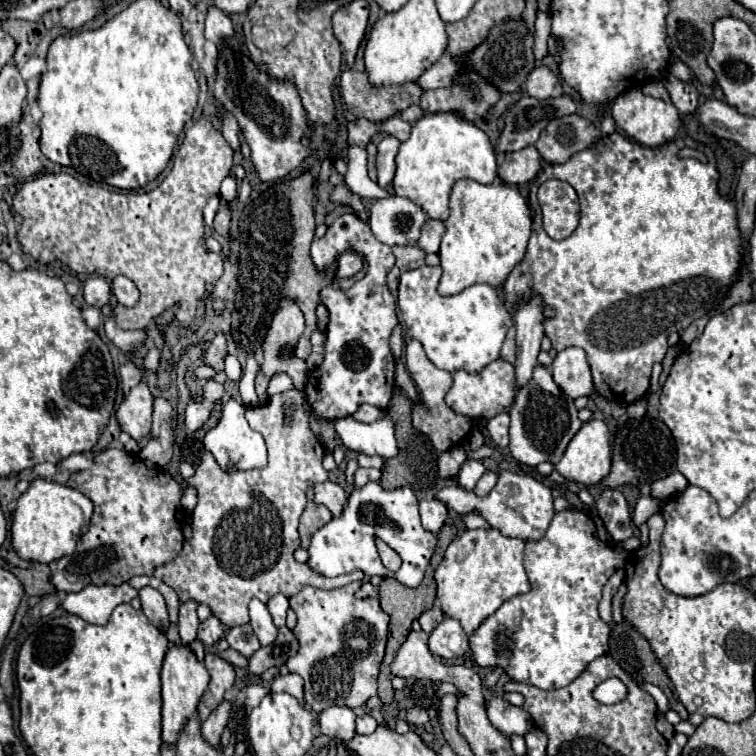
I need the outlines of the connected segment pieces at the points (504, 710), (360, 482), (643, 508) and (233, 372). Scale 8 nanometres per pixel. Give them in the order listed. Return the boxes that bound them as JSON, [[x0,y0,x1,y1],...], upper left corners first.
[[486,697,532,737],[356,467,380,487],[632,497,660,527],[224,355,242,381]]

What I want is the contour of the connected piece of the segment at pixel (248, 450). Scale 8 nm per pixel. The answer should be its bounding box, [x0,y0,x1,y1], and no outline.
[206,401,268,471]

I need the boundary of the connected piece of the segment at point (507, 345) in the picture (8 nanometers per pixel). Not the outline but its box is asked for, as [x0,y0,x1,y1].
[500,327,516,363]

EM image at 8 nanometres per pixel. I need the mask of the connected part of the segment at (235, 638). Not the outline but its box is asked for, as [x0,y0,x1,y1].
[226,623,260,657]

